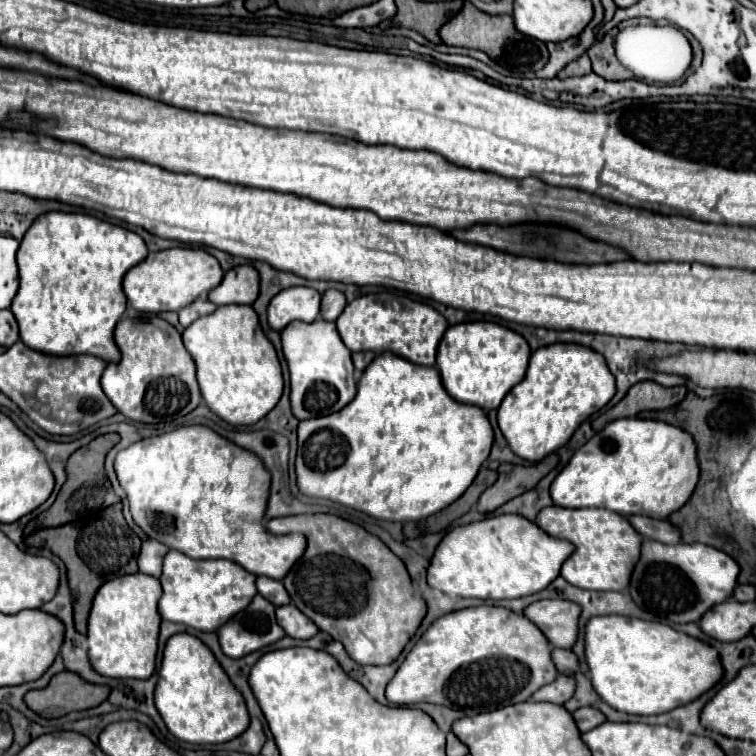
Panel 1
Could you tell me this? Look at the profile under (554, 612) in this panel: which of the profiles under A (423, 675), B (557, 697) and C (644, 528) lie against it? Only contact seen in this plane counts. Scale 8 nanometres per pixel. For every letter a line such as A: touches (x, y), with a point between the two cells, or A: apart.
A: touches (538, 628)
B: apart
C: apart

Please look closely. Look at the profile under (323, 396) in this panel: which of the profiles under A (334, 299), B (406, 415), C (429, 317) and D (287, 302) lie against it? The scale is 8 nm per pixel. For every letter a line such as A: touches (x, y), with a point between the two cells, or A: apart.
A: touches (326, 320)
B: touches (339, 409)
C: touches (342, 339)
D: touches (300, 321)

